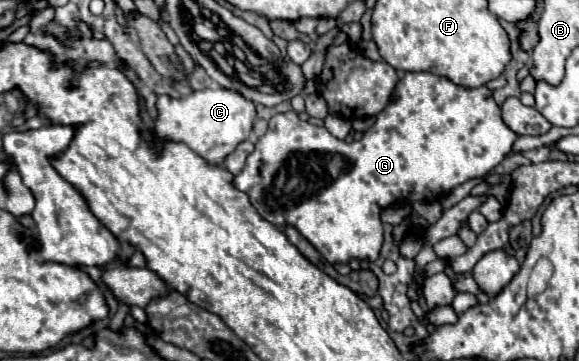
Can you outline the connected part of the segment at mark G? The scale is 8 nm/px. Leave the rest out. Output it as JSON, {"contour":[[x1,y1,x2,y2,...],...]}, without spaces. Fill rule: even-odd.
{"contour":[[404,73,392,93,392,99,388,101,388,105,378,113,378,119,376,119,376,125,372,125,360,141,352,141,352,143,346,143,346,141,340,141,336,139,326,127,316,127,308,121,302,121,298,117,298,113,294,111,288,111,288,113,280,113,280,115,274,115,270,119,270,127,268,131,258,139,256,143,256,149,248,155,246,159,246,165,244,169,234,175,234,181,232,185,240,191,244,191,248,197,250,197,250,203,254,205,254,209,260,213,262,219,266,219,268,223,272,223,274,227,278,229,284,229,284,227,294,227,298,229,306,239,308,243,314,245,314,249,332,265,336,263,350,263,352,259,358,259,358,261,376,261,380,257,380,249,382,249,382,241,384,241,384,229,382,229,382,221,380,221,380,211,390,207,394,201,400,201,400,199,410,199,410,197,416,197,418,201,438,201,440,197,448,195,454,187,462,185,464,181,472,179,472,177,484,177,488,175,512,149,512,143,516,139,516,133,510,131,502,117,500,117,500,107,496,105,494,97,492,97,492,91,488,87,476,87,476,89,468,89,468,87,460,87,460,85,454,85,452,81,444,79,444,77,438,77,438,75,432,75,432,73]]}

